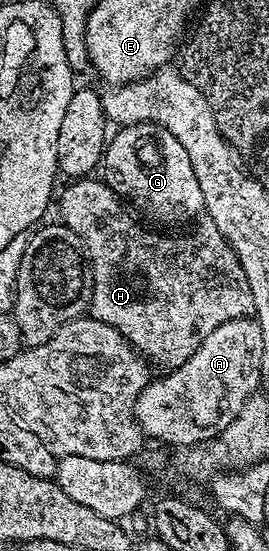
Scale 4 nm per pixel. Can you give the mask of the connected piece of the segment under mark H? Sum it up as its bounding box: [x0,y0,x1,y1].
[58,178,252,369]

